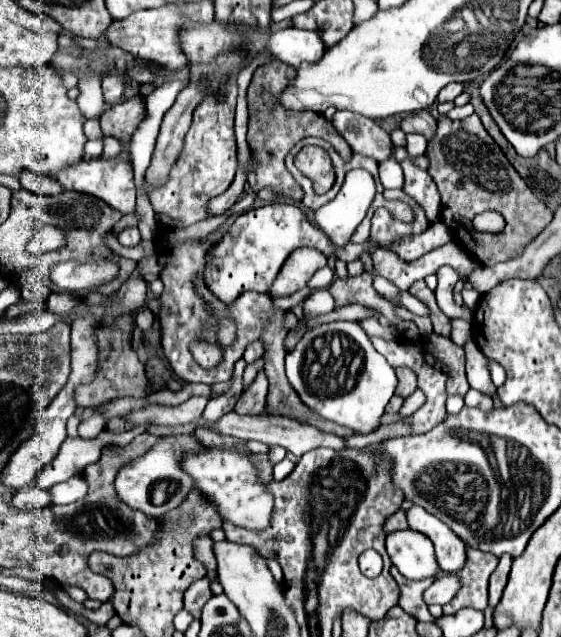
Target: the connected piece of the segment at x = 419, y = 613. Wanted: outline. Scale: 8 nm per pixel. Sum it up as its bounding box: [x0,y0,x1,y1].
[390,567,436,621]

